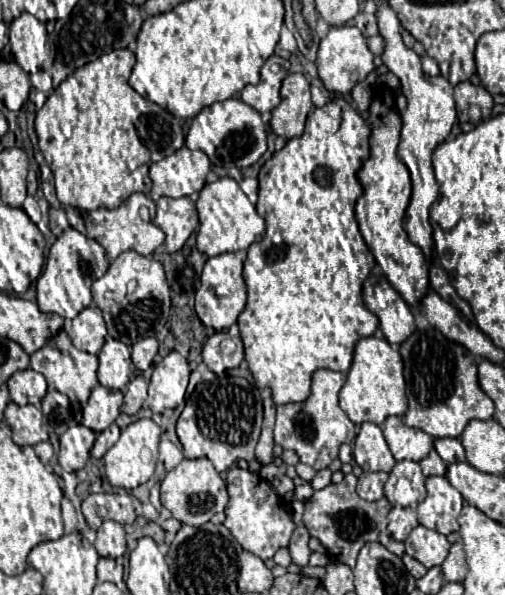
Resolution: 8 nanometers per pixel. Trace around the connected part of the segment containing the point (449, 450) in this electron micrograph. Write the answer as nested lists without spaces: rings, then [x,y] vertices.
[[[439,438],[435,440],[435,450],[445,464],[465,462],[465,448],[457,438]]]

